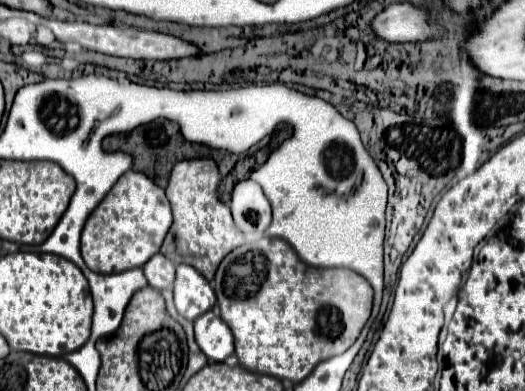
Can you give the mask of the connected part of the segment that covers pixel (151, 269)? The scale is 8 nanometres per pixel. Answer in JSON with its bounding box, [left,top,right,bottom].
[143,254,175,290]

